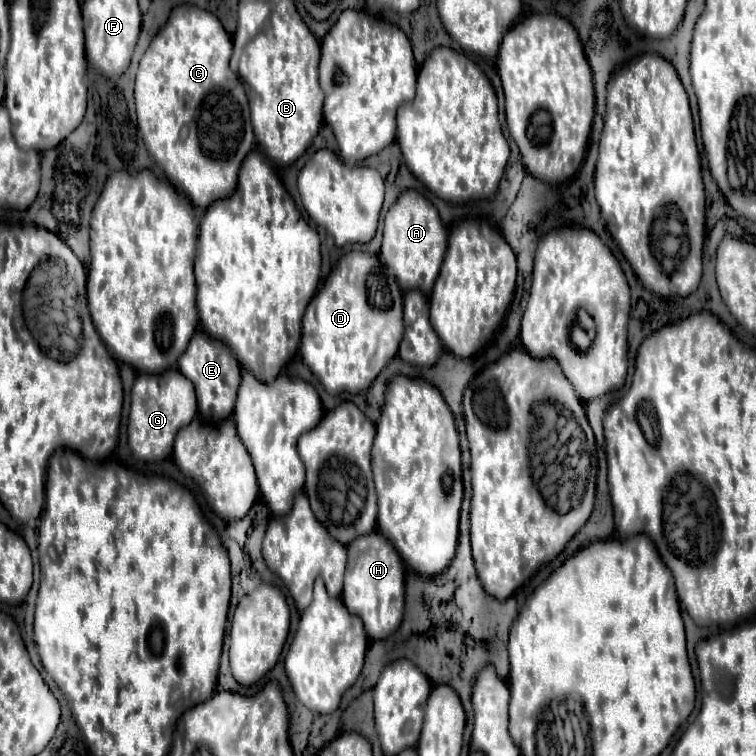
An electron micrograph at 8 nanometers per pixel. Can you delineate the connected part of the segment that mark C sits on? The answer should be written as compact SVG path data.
M180 5L172 9L166 25L148 45L136 75L134 99L142 139L166 179L202 209L234 193L240 163L254 147L250 105L242 81L230 71L230 55L232 39L224 31L222 23L206 9Z

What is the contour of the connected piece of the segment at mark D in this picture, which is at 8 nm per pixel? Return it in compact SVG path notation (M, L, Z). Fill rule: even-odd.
M360 251L346 253L306 307L300 355L328 393L360 393L368 389L374 377L398 351L404 323L400 288L393 277L386 279L388 289L398 289L392 307L388 311L374 311L368 305L366 277L376 271L378 265L378 255Z

